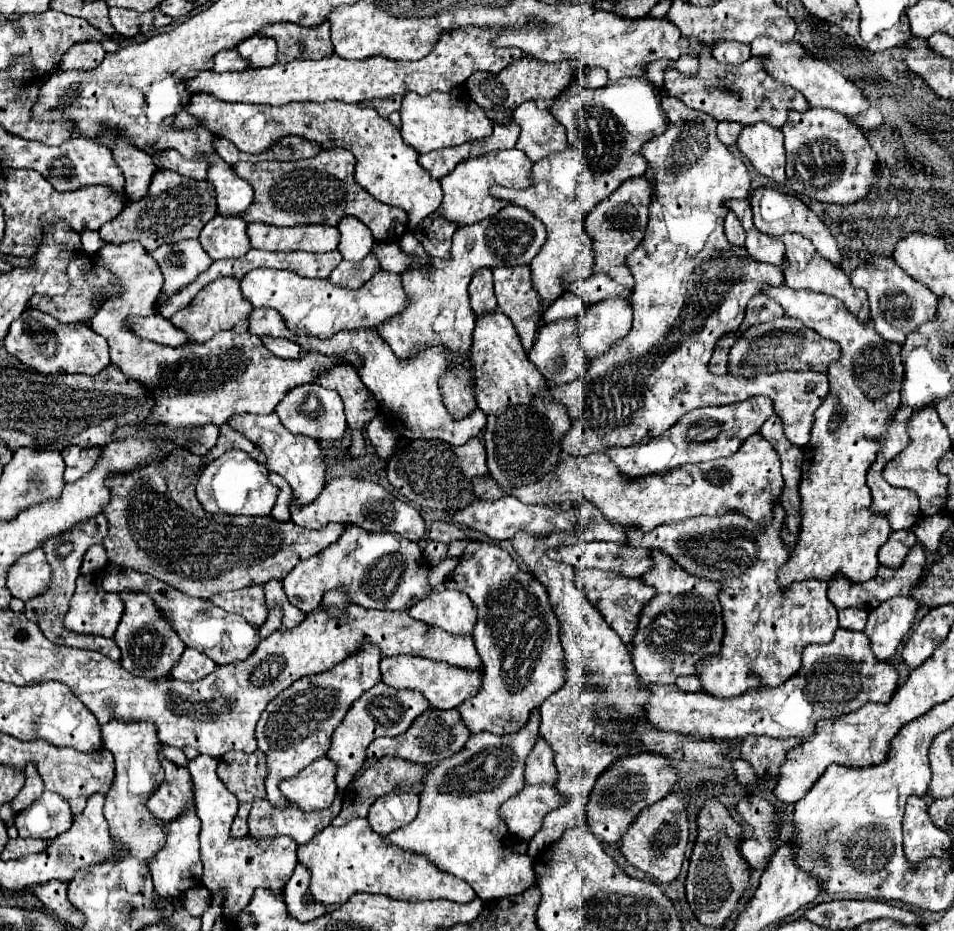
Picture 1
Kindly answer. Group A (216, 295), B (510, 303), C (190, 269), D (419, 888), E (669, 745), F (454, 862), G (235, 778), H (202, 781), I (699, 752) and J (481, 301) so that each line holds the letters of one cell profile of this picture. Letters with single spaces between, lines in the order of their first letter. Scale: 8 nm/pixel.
A
B
C
D
E I
F
G
H
J

